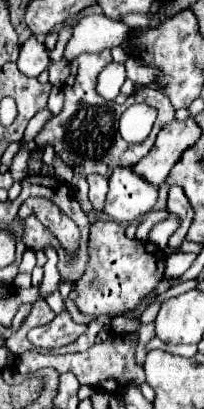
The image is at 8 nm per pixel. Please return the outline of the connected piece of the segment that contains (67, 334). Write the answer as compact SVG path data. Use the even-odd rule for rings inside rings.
M63 310L63 312L53 318L53 322L33 328L29 332L29 342L33 346L37 346L37 348L53 350L53 348L61 348L65 344L75 342L85 330L87 330L85 324L75 324L71 320L69 312Z

